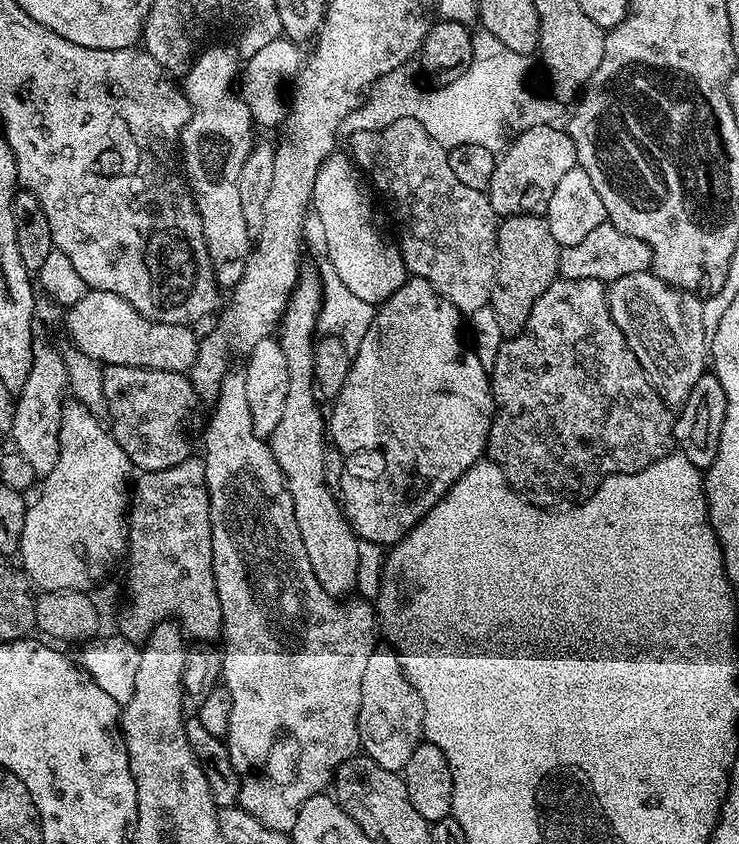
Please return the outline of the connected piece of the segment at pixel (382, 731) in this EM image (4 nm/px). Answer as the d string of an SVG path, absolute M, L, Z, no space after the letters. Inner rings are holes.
M380 646L366 658L366 670L362 674L362 706L358 710L358 734L363 755L369 756L382 770L403 773L406 762L410 762L410 754L422 743L424 734L424 707L422 698L418 698L418 690L410 686L400 668L400 658L388 646Z

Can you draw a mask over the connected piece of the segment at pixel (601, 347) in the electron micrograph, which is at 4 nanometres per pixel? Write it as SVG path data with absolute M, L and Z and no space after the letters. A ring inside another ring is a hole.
M557 278L534 302L530 310L530 318L526 318L526 326L516 336L505 339L494 358L494 366L490 371L490 387L492 389L492 425L488 435L487 459L494 461L506 474L506 482L519 496L541 506L551 505L551 500L560 500L563 496L587 498L596 491L596 487L608 476L640 472L646 466L658 462L673 451L672 425L674 412L670 405L654 390L650 378L642 370L638 358L634 358L634 350L626 342L622 330L614 322L608 305L608 290L605 281L594 278Z

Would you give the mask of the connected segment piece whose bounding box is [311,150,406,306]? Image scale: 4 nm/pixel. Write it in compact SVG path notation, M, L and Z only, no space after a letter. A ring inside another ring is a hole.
M333 150L322 162L318 170L318 178L314 178L311 207L314 209L314 216L316 212L317 218L320 219L320 232L324 235L325 246L328 247L327 263L338 274L338 278L342 278L350 294L362 298L362 302L370 302L373 306L379 306L390 298L390 294L394 294L394 290L404 285L406 269L399 243L392 242L388 248L379 226L376 225L376 204L372 201L372 196L374 197L374 192L369 181L351 155L344 150L341 152Z

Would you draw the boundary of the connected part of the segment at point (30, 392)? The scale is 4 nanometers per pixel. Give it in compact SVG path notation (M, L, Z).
M33 339L30 374L26 374L26 386L22 386L22 390L15 397L16 409L10 439L16 443L13 444L15 451L21 452L26 458L26 462L30 462L30 466L34 466L37 477L48 476L50 470L54 470L58 466L60 423L68 391L63 351L60 348L56 349L48 340Z

